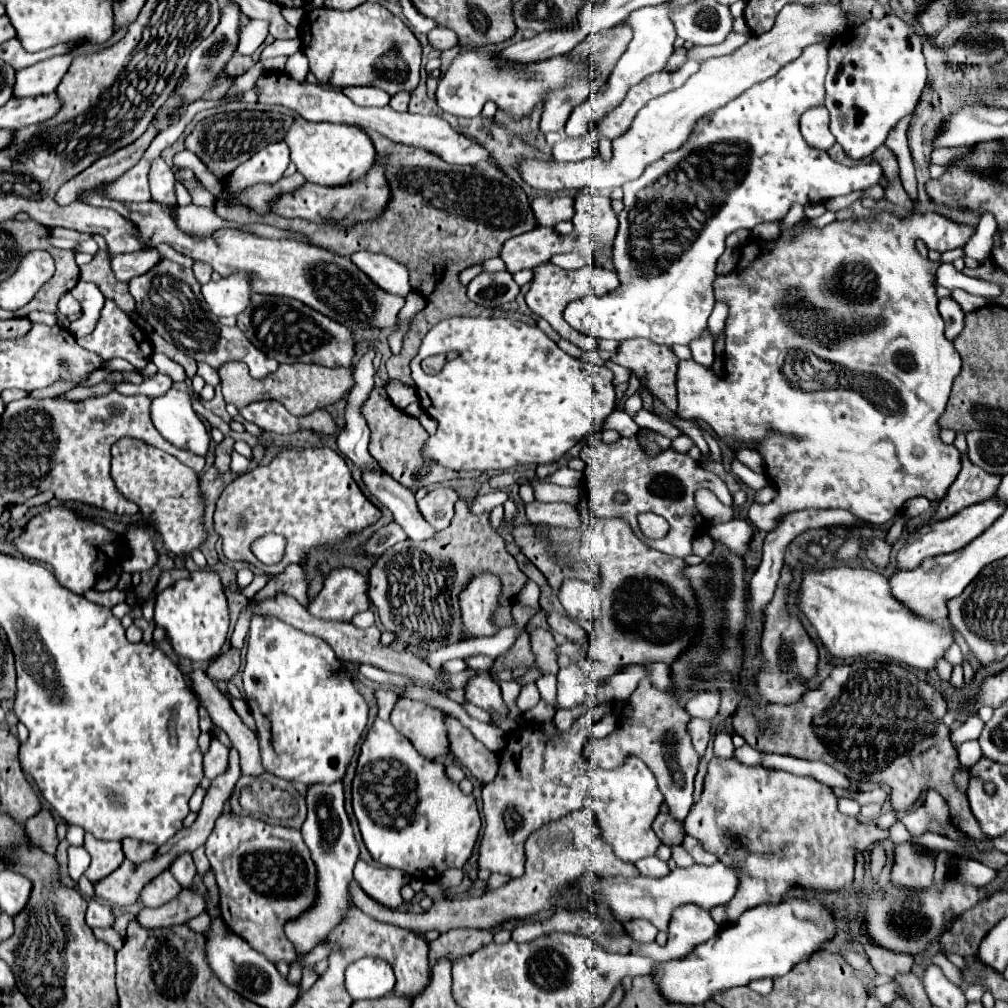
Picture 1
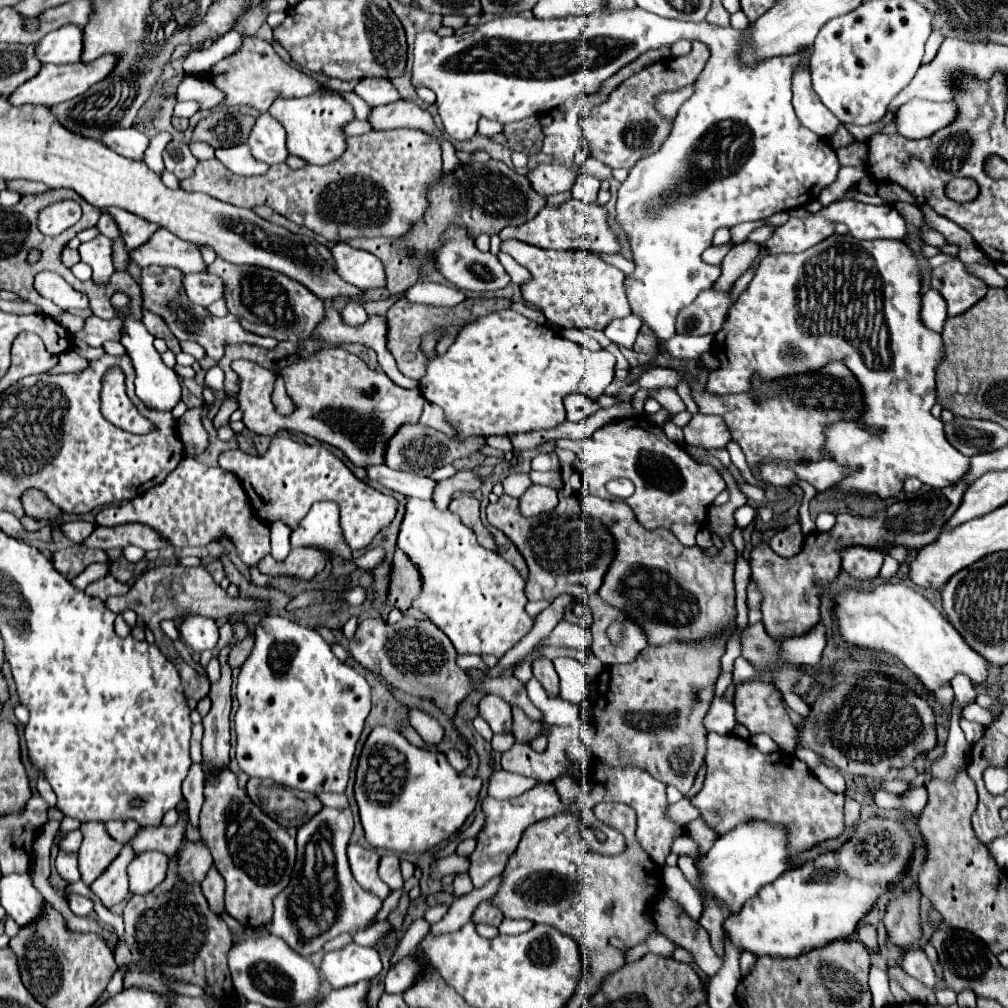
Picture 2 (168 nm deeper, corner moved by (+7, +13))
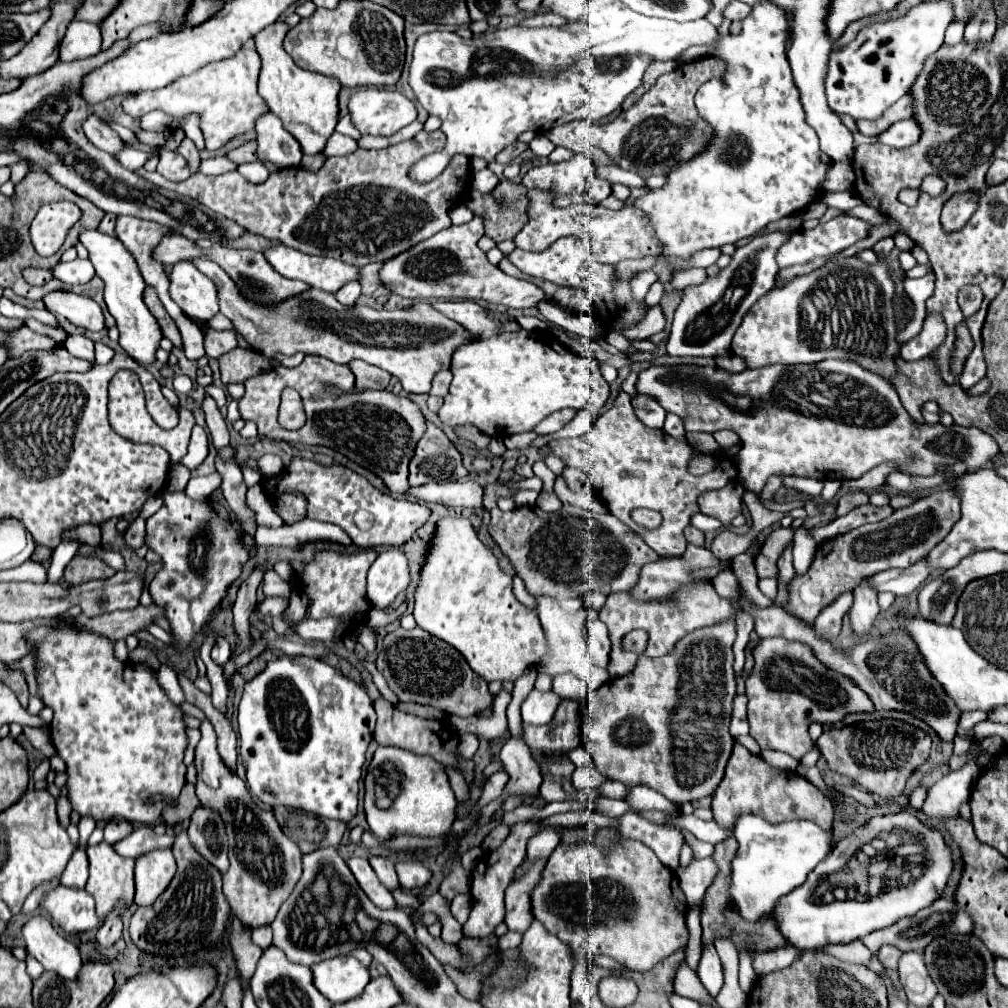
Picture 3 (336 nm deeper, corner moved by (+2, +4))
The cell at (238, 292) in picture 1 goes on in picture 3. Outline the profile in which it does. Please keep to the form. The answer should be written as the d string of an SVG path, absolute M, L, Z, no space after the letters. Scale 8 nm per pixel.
M182 260L172 266L168 290L186 316L206 322L220 312L214 282L208 280L190 260Z

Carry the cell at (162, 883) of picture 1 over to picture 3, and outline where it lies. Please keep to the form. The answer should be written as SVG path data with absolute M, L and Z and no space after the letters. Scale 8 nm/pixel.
M170 848L152 850L136 858L136 904L152 904L176 874L176 860Z

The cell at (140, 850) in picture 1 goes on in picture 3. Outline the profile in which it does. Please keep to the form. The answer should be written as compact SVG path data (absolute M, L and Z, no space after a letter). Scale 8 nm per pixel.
M114 818L112 822L108 822L104 826L104 840L108 844L116 844L118 840L126 838L132 830L134 830L134 826L130 822L124 822L124 818Z

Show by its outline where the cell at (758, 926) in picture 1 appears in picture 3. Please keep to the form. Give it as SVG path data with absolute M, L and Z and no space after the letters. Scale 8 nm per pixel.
M922 822L922 842L924 842L928 858L924 862L924 874L918 880L914 880L912 884L900 886L896 890L886 890L886 892L882 892L870 900L864 900L864 902L858 902L858 900L824 902L822 896L818 896L820 884L830 874L840 872L846 866L846 862L864 846L864 826L858 828L852 836L840 840L836 844L836 848L832 850L832 854L816 866L816 870L808 876L808 880L802 886L794 888L790 894L782 896L776 902L774 918L776 918L784 938L800 950L814 950L814 948L828 946L828 944L848 944L848 942L854 942L874 930L888 928L894 922L898 922L900 918L916 916L916 912L920 912L924 906L930 906L944 894L946 884L954 870L952 850L946 846L942 834L924 822Z

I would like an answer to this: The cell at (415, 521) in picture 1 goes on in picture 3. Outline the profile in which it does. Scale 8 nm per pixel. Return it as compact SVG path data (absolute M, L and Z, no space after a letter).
M448 516L438 522L436 538L432 540L416 590L414 618L422 630L452 644L468 660L470 668L486 682L516 682L524 674L524 670L536 666L546 654L546 636L540 626L538 614L516 600L516 596L512 594L512 576L504 574L498 568L494 554L478 540L472 524L458 516Z

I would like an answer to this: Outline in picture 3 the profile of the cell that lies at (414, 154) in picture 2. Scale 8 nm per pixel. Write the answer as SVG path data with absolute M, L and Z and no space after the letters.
M442 130L436 132L418 132L412 140L400 142L396 146L388 146L384 150L356 150L348 156L338 158L326 158L322 168L318 172L306 170L302 166L284 168L268 176L262 184L252 184L244 180L238 172L228 172L222 176L204 176L202 172L190 176L184 182L168 182L158 172L146 172L136 170L144 180L152 182L154 186L174 190L178 194L184 194L188 198L198 200L200 204L208 206L210 210L222 214L224 218L244 226L250 234L260 234L268 240L278 240L280 244L288 248L296 248L306 254L318 254L318 256L330 256L336 260L342 260L346 264L354 266L366 266L372 262L386 262L388 258L394 258L396 254L412 248L414 244L434 236L436 232L448 228L450 222L450 210L464 202L466 196L464 190L472 184L470 174L470 160L456 156L452 164L432 182L428 184L416 184L408 178L408 170L414 162L420 158L442 150L446 144L446 136Z

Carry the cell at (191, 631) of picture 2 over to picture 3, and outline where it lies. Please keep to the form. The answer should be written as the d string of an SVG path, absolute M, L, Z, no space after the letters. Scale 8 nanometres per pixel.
M218 638L216 644L214 644L214 648L212 648L212 660L214 660L216 664L224 666L230 658L232 658L232 648L230 648L230 644L228 644L224 638Z

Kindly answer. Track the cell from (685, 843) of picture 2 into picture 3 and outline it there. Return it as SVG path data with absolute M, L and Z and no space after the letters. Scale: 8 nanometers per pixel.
M688 834L686 842L692 846L692 850L694 850L694 858L708 858L708 856L712 856L714 852L714 845L707 842L700 842L700 840L694 838L692 834Z

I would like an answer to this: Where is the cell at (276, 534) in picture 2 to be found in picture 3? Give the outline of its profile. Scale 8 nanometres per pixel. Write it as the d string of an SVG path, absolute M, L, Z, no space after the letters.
M266 597L257 604L256 610L261 611L265 615L270 615L271 617L281 616L288 604L289 600L285 598Z

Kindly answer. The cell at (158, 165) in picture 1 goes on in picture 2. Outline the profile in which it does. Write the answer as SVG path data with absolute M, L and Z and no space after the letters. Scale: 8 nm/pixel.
M133 127L131 129L109 129L103 135L103 143L123 157L143 161L143 153L147 151L149 137L145 137L139 129L133 129Z

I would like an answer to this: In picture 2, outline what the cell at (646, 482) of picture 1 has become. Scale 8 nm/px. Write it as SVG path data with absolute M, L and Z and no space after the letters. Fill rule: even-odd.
M645 417L603 425L591 437L581 441L559 439L557 447L575 451L575 469L581 473L585 491L591 495L611 499L605 491L605 483L619 477L631 479L635 483L635 493L625 499L625 503L633 509L635 519L645 529L669 529L687 547L695 545L695 535L705 523L709 505L727 487L713 467L697 463L685 447L669 441L663 429L649 423ZM701 513L703 521L699 521Z

